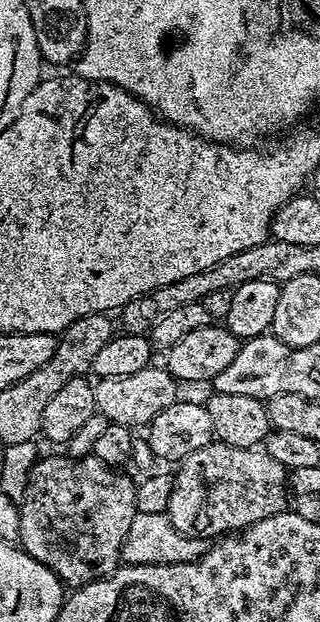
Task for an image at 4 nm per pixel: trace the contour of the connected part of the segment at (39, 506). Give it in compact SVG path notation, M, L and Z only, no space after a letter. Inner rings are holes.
M76 455L77 457L45 457L33 469L33 474L29 477L29 498L26 499L25 505L20 506L21 522L19 523L20 548L31 554L39 563L49 566L53 574L57 576L66 586L80 587L89 585L92 581L102 581L104 577L110 577L118 569L122 568L121 552L123 551L125 540L128 532L131 531L131 525L137 517L137 488L138 482L132 481L125 471L118 471L114 466L103 462L94 455Z

